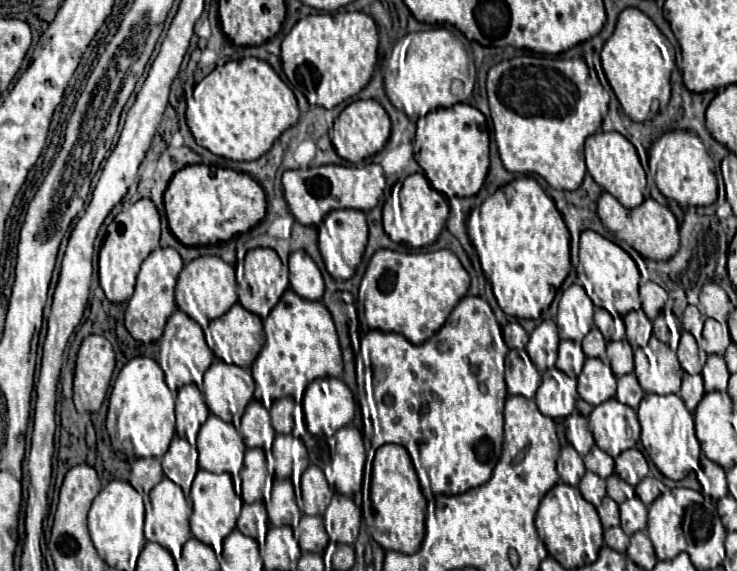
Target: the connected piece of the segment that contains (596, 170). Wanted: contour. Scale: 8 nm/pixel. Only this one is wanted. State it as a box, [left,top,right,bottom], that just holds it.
[586,132,647,208]

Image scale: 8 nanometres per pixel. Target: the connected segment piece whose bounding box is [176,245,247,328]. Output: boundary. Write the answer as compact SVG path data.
M239 245L236 249L236 263L234 266L226 264L222 258L218 256L200 256L192 262L188 262L178 278L176 284L176 304L182 312L186 312L192 320L196 320L202 328L206 328L212 320L216 320L218 316L226 314L238 300L236 296L236 277L235 270L244 264L247 249L243 245Z

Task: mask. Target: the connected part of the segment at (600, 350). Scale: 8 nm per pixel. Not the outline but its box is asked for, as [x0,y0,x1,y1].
[582,326,606,360]

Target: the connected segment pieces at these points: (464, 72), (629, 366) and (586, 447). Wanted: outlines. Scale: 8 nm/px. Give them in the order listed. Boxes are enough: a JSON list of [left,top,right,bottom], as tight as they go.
[[384,26,476,122],[608,340,634,376],[564,412,594,456]]

